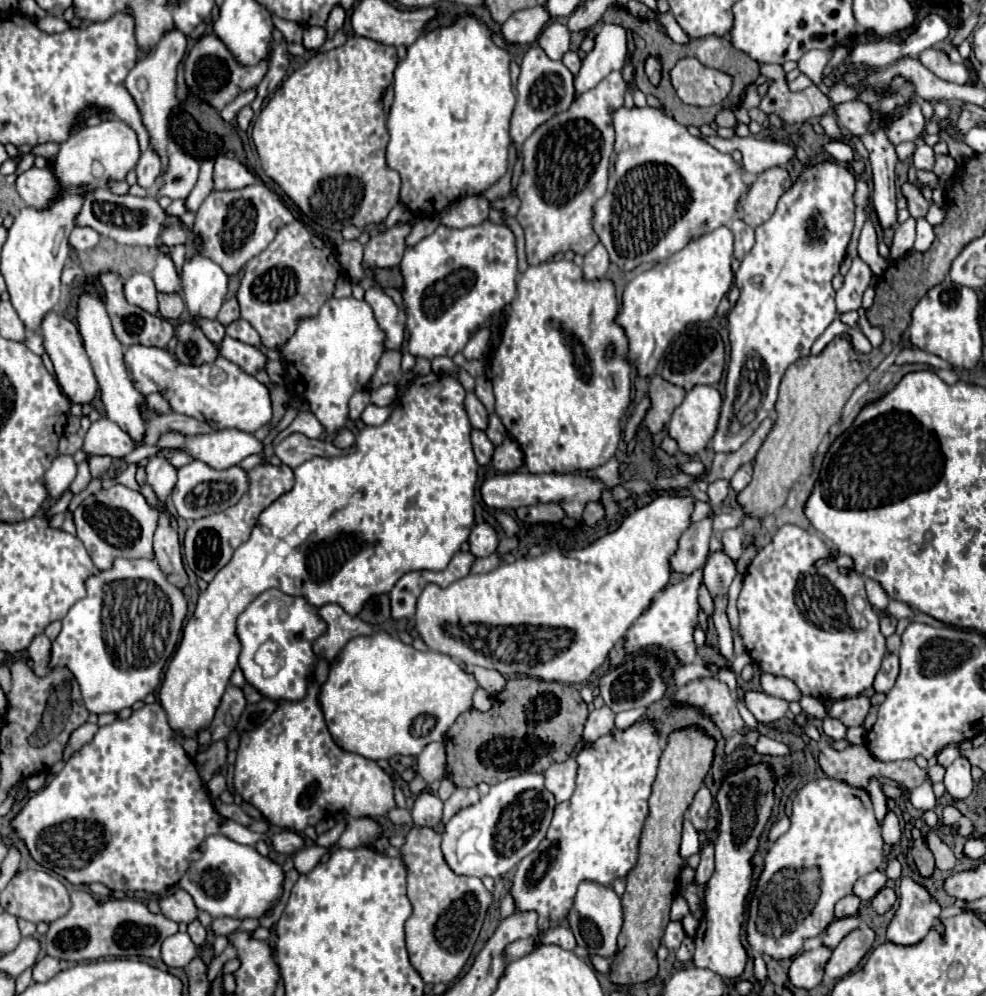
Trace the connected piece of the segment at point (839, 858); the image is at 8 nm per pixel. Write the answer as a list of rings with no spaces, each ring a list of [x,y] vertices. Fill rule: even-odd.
[[[827,776],[813,780],[797,792],[789,820],[791,820],[789,830],[783,836],[779,836],[777,842],[765,854],[763,872],[753,890],[753,896],[751,896],[749,908],[747,908],[749,914],[747,914],[747,926],[745,926],[749,946],[755,952],[767,954],[775,960],[795,958],[801,952],[803,942],[807,938],[821,934],[835,920],[833,906],[837,904],[837,900],[851,894],[851,884],[855,884],[855,880],[859,876],[875,872],[879,868],[879,864],[883,862],[881,826],[875,820],[869,794],[861,788],[853,788],[845,782],[837,782]],[[807,868],[819,870],[819,874],[821,874],[819,890],[803,890],[799,876]]]

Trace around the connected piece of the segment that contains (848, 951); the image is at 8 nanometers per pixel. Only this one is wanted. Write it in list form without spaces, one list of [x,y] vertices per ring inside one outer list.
[[[869,926],[857,928],[851,934],[847,934],[839,942],[839,946],[833,950],[833,956],[827,960],[825,974],[829,978],[839,980],[845,974],[853,972],[859,966],[861,958],[869,952],[873,940],[875,940],[875,934],[873,934],[873,930]]]

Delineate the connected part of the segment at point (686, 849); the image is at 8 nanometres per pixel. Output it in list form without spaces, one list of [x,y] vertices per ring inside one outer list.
[[[687,818],[683,822],[683,840],[681,840],[681,850],[679,852],[681,852],[683,858],[689,858],[689,856],[699,852],[699,834],[695,832],[691,820],[687,820]]]

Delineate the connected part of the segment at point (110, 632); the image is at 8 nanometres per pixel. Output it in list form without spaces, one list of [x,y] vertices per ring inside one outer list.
[[[119,558],[113,562],[113,568],[103,570],[87,580],[87,596],[75,602],[63,618],[63,630],[53,642],[51,650],[51,666],[67,664],[81,686],[81,694],[89,712],[121,712],[123,708],[131,708],[135,702],[145,700],[145,696],[159,686],[161,672],[181,638],[185,616],[187,598],[181,588],[175,588],[171,582],[167,582],[157,560]]]

